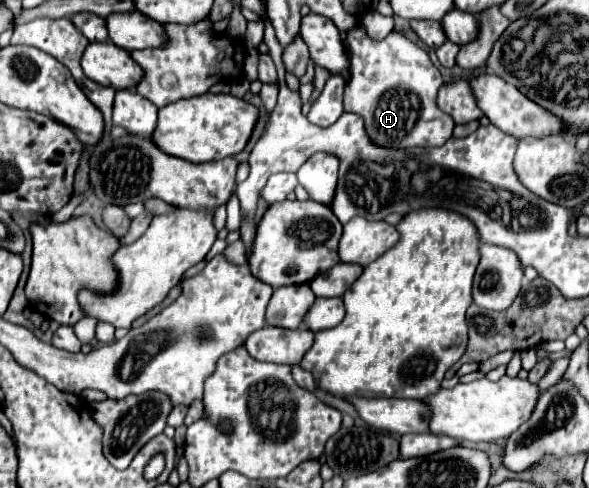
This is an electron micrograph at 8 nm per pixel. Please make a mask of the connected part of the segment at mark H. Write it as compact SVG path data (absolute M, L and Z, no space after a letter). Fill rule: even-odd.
M356 23L346 33L346 41L352 53L352 73L344 87L344 111L364 117L366 131L374 143L386 147L440 147L452 137L456 123L434 103L436 91L440 89L440 71L432 65L422 47L406 39L400 31L390 31L384 39L376 41L366 33L362 23Z

